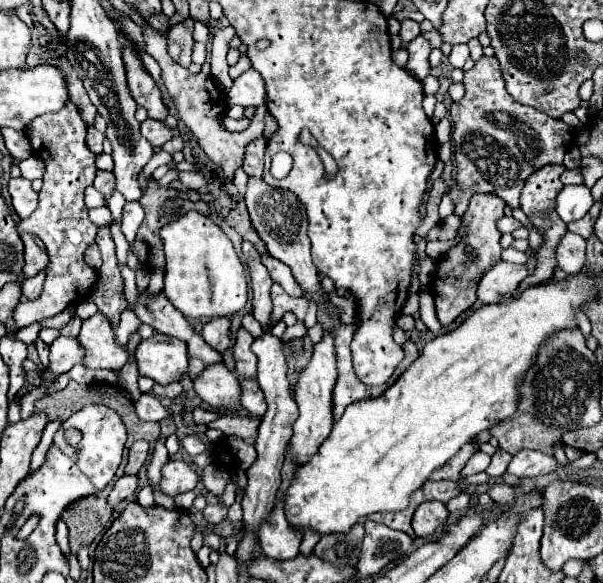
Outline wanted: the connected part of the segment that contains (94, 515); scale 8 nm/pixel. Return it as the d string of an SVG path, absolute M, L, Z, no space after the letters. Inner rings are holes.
M97 493L79 503L73 503L61 519L69 527L69 545L71 553L79 553L83 547L89 547L93 539L107 527L111 521L113 509L107 505L107 493Z

